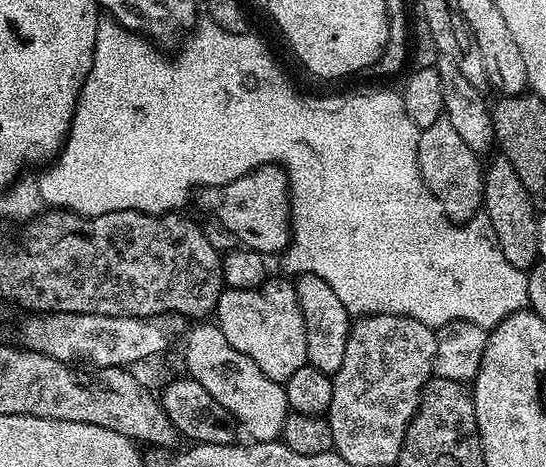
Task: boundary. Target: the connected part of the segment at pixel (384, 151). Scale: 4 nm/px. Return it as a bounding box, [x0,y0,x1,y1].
[36,18,528,330]

